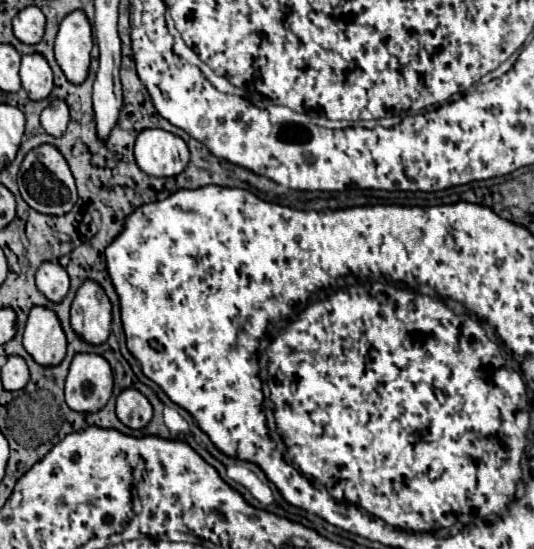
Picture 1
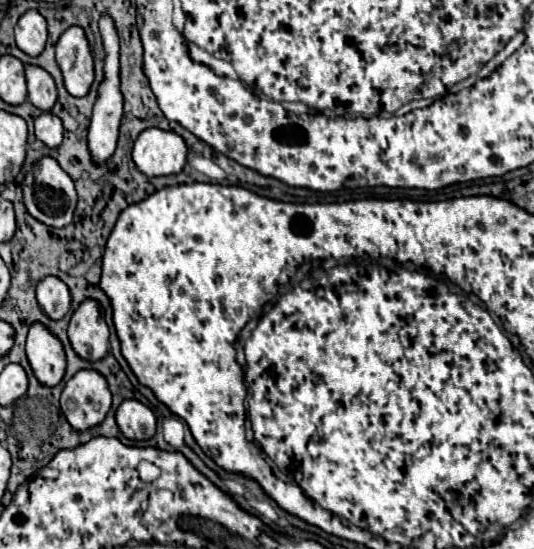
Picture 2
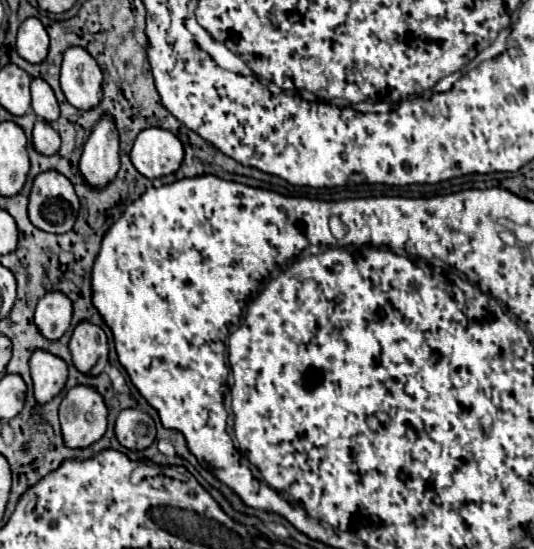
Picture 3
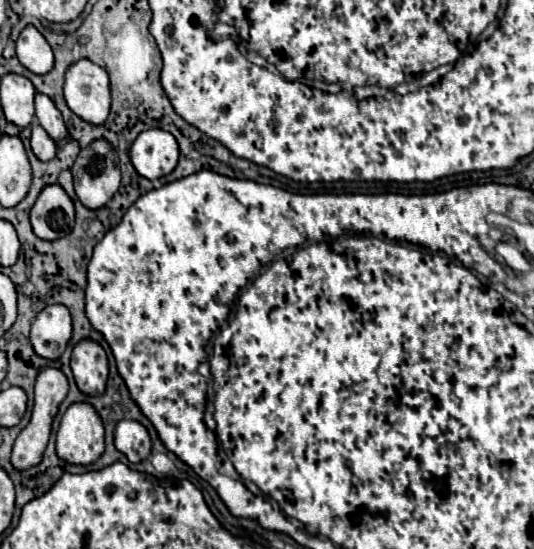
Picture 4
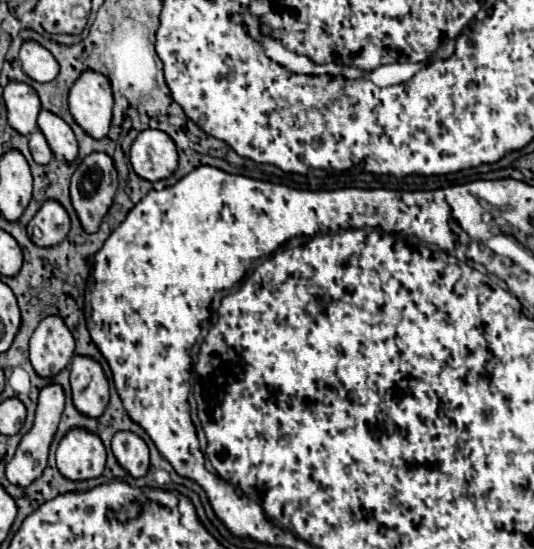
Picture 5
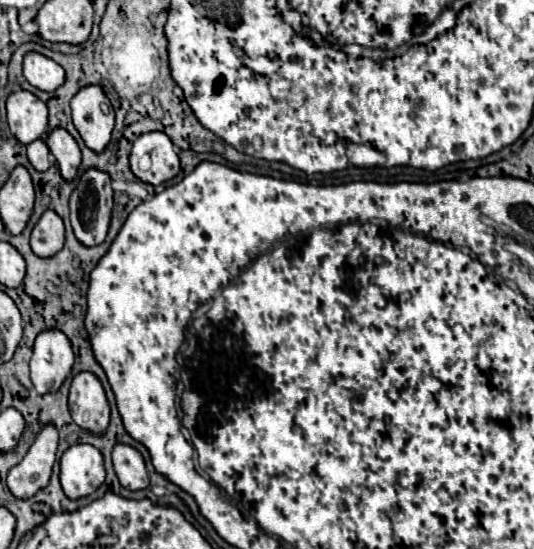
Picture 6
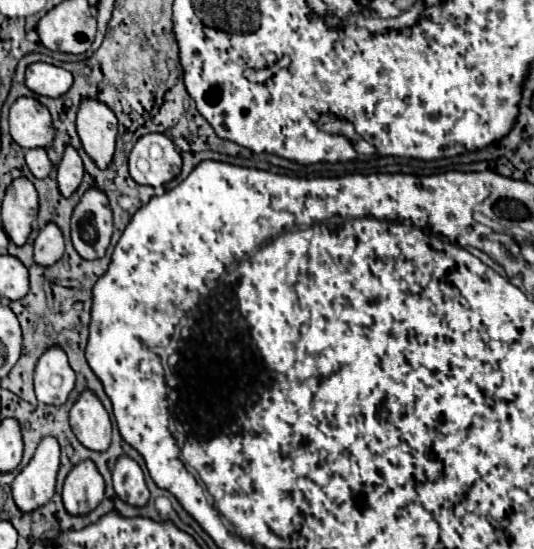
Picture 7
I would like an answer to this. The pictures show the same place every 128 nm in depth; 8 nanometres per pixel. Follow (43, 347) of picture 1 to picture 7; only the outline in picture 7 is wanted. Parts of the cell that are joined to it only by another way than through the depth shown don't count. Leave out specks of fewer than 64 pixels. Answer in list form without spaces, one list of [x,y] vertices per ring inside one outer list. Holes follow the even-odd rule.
[[[44,438],[30,464],[16,476],[12,496],[22,512],[34,512],[54,496],[60,448],[54,438]]]

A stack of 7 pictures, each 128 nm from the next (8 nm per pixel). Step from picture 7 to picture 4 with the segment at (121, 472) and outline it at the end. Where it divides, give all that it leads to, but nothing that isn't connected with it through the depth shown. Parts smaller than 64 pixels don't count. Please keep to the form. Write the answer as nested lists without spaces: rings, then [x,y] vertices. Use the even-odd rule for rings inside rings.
[[[122,420],[114,432],[116,450],[122,452],[132,464],[140,464],[150,456],[150,436],[148,430],[134,420]]]

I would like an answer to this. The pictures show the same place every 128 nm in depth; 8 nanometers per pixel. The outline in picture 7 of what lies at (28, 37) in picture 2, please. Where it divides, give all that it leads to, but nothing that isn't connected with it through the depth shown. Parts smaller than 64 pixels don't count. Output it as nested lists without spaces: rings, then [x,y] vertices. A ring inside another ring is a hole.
[[[36,62],[30,64],[26,70],[26,86],[38,96],[60,98],[72,88],[72,84],[74,84],[72,74],[52,64]]]

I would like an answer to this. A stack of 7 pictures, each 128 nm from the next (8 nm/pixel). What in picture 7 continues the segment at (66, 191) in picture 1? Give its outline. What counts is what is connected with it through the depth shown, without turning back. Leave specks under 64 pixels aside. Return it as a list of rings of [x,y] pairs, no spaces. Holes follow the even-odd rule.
[[[48,224],[40,230],[34,242],[34,262],[38,266],[52,266],[64,256],[64,238],[56,224]]]

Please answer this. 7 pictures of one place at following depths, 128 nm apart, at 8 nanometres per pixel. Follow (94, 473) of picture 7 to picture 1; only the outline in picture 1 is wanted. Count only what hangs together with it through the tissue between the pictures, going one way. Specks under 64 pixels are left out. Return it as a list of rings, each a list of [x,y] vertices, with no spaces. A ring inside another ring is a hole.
[[[76,354],[66,378],[66,404],[80,414],[94,414],[112,396],[110,364],[98,354]]]

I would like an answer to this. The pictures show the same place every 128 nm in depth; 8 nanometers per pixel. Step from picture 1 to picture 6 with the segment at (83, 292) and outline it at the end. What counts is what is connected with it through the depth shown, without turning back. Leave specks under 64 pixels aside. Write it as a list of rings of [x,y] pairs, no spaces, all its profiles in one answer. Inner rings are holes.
[[[80,372],[74,376],[68,398],[72,420],[86,432],[100,436],[110,424],[110,408],[104,388],[96,376],[90,372]]]

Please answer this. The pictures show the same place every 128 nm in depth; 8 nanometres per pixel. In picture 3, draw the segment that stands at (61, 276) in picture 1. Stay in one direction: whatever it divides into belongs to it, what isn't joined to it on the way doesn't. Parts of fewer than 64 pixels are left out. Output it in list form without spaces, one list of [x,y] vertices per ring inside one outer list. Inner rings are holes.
[[[48,292],[38,302],[34,322],[40,334],[48,340],[60,340],[70,328],[72,320],[72,302],[62,292]]]

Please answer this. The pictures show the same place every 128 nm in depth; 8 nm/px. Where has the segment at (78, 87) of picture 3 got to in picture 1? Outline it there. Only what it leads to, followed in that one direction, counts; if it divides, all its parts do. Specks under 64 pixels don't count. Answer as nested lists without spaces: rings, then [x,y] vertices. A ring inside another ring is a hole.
[[[84,12],[68,14],[58,30],[54,54],[68,82],[82,84],[88,78],[92,50],[92,32]]]

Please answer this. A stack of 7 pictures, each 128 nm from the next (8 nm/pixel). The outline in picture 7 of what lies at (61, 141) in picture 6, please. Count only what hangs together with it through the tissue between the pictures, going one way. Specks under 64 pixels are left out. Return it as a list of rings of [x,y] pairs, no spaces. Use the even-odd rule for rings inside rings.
[[[68,146],[66,152],[64,152],[64,158],[58,166],[58,188],[60,188],[60,194],[64,198],[70,198],[80,182],[82,182],[82,176],[84,176],[84,166],[82,166],[82,158],[78,156],[78,152]]]

